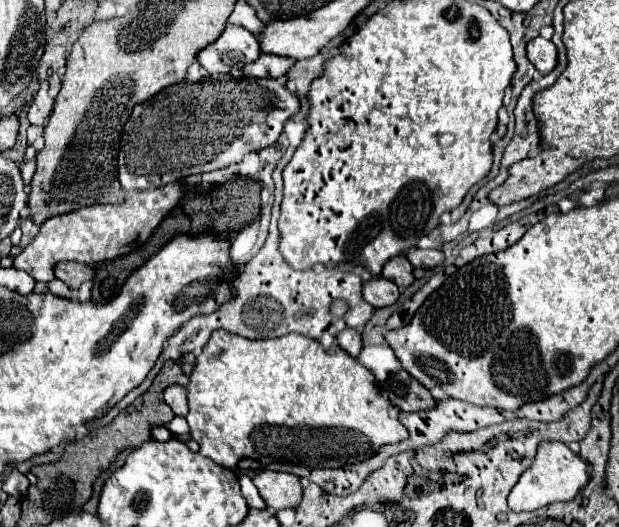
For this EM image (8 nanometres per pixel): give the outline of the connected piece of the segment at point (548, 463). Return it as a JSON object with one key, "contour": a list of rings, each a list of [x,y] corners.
{"contour":[[[543,441],[537,449],[533,465],[519,477],[517,485],[509,493],[509,507],[513,511],[535,511],[555,501],[571,501],[589,481],[587,463],[575,455],[565,443]]]}

